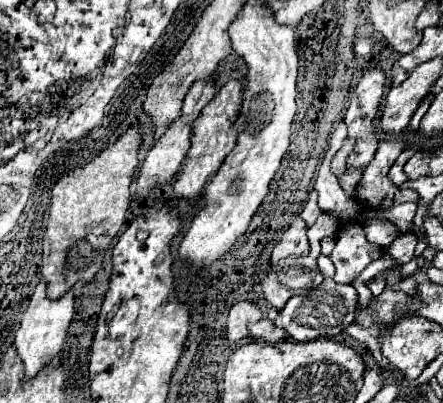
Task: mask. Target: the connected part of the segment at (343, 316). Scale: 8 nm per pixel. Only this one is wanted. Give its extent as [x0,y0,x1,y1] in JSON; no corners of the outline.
[276,278,358,342]

